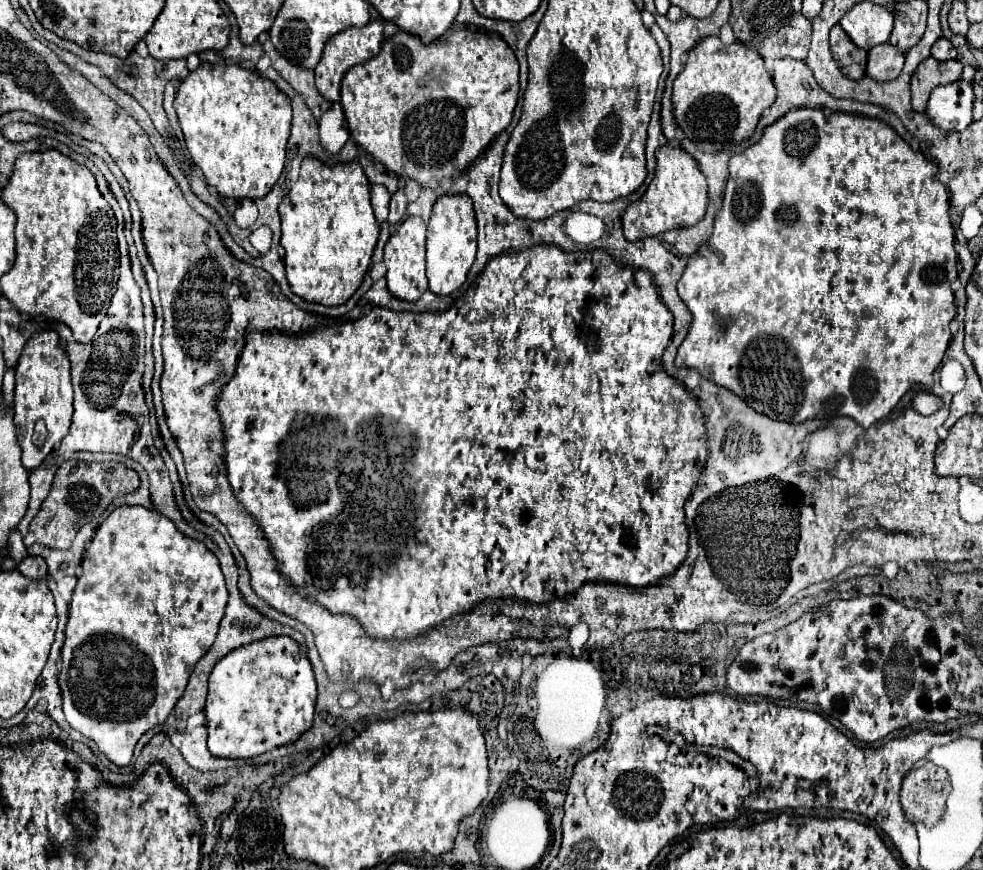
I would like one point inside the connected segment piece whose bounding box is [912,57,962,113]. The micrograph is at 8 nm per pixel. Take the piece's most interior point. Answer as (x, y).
(931, 73)

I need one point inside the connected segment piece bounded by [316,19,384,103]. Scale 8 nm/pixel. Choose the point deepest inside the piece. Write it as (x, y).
(359, 45)

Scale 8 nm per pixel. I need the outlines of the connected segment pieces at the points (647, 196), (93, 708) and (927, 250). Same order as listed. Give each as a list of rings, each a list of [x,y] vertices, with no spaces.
[[[664,145],[656,151],[656,159],[658,159],[656,175],[648,185],[646,193],[642,195],[640,201],[630,203],[626,213],[622,215],[624,237],[628,241],[638,241],[644,237],[666,233],[670,229],[692,227],[706,213],[706,205],[708,205],[706,177],[698,169],[698,163],[692,159],[692,155],[680,147]]]
[[[140,505],[116,507],[102,521],[102,525],[98,527],[98,531],[96,531],[96,535],[92,539],[92,545],[86,549],[86,557],[82,561],[82,575],[78,577],[78,585],[74,589],[74,597],[72,597],[70,613],[68,613],[68,623],[66,623],[66,629],[78,631],[74,635],[74,637],[78,637],[76,639],[78,643],[74,643],[74,641],[66,643],[64,641],[64,647],[62,647],[62,655],[66,655],[66,653],[76,655],[76,659],[72,659],[72,661],[68,661],[68,659],[64,661],[64,657],[62,657],[62,669],[64,669],[64,673],[70,673],[70,675],[64,675],[64,693],[68,693],[68,695],[64,695],[62,699],[70,699],[70,707],[76,707],[76,721],[68,721],[72,725],[72,729],[76,729],[82,735],[86,735],[88,739],[92,739],[98,745],[98,749],[114,765],[126,767],[130,763],[130,759],[132,759],[136,741],[148,729],[152,729],[156,725],[162,725],[168,719],[168,715],[174,709],[174,705],[178,703],[178,699],[182,697],[182,693],[186,689],[186,683],[188,683],[188,679],[190,679],[190,675],[194,671],[194,665],[208,651],[208,647],[214,643],[220,619],[224,615],[226,599],[228,599],[228,591],[226,591],[226,585],[224,585],[224,575],[220,571],[218,559],[204,543],[182,535],[168,517],[164,517],[164,515],[156,513],[156,511],[150,511],[150,509],[140,507]]]
[[[800,107],[788,111],[776,123],[768,125],[758,143],[736,153],[728,163],[728,183],[722,209],[716,215],[714,231],[688,261],[680,281],[678,295],[692,311],[692,325],[678,347],[676,367],[694,367],[712,383],[730,389],[752,409],[778,421],[802,423],[814,417],[852,417],[858,425],[870,427],[884,419],[898,401],[914,387],[932,387],[934,371],[940,365],[950,343],[950,321],[956,315],[950,283],[958,277],[958,255],[954,251],[954,227],[948,217],[950,195],[938,179],[938,165],[914,151],[882,119],[860,117],[852,113],[832,113],[818,107]]]

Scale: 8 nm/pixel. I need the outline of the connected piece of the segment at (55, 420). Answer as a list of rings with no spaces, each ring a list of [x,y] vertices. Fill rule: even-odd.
[[[40,331],[28,339],[16,365],[16,391],[14,391],[14,423],[17,437],[22,447],[22,465],[26,469],[36,469],[44,457],[54,449],[56,443],[68,433],[72,417],[72,385],[70,385],[70,361],[60,345],[56,331]],[[36,421],[44,421],[48,437],[44,445],[36,447],[32,443],[32,431]]]

